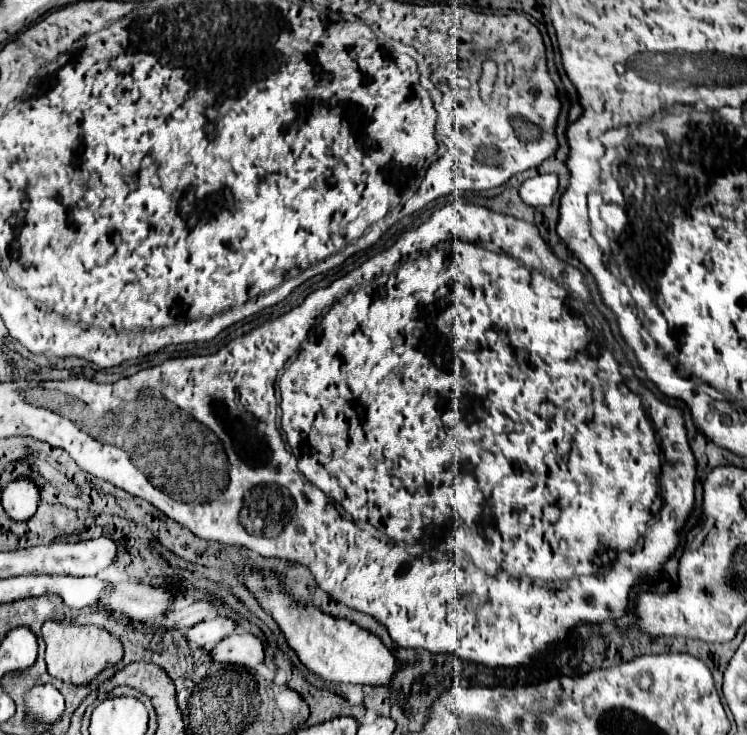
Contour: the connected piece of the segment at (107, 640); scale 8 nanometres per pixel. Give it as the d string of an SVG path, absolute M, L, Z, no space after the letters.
M47 620L43 624L43 640L47 644L47 670L53 678L63 682L89 684L97 674L107 668L115 668L123 660L123 644L113 634L97 626L65 626L61 622Z

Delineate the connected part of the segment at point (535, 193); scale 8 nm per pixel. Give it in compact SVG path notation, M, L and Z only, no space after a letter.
M541 174L541 176L525 180L523 186L519 188L519 194L521 194L523 202L527 202L529 206L541 208L541 206L549 206L553 202L557 188L559 188L557 174Z

